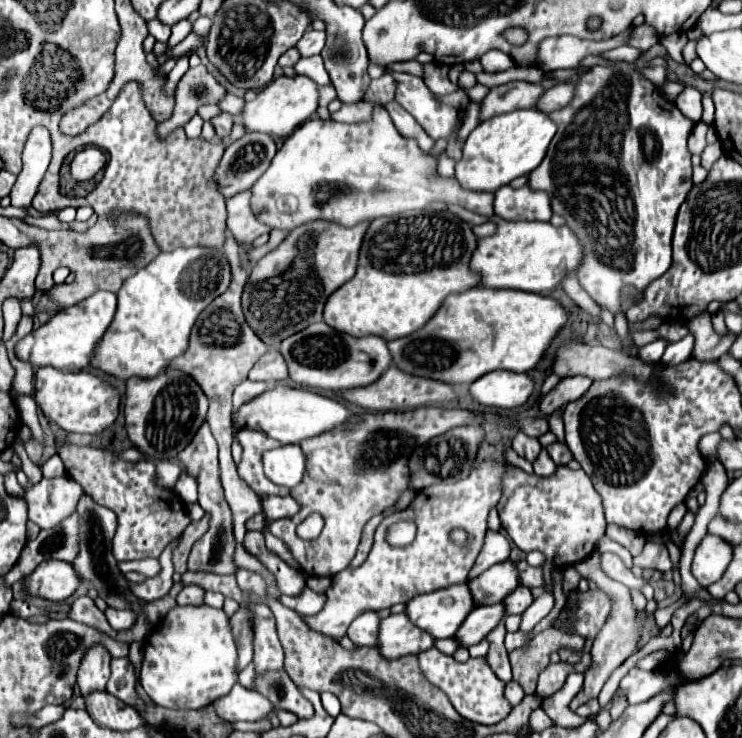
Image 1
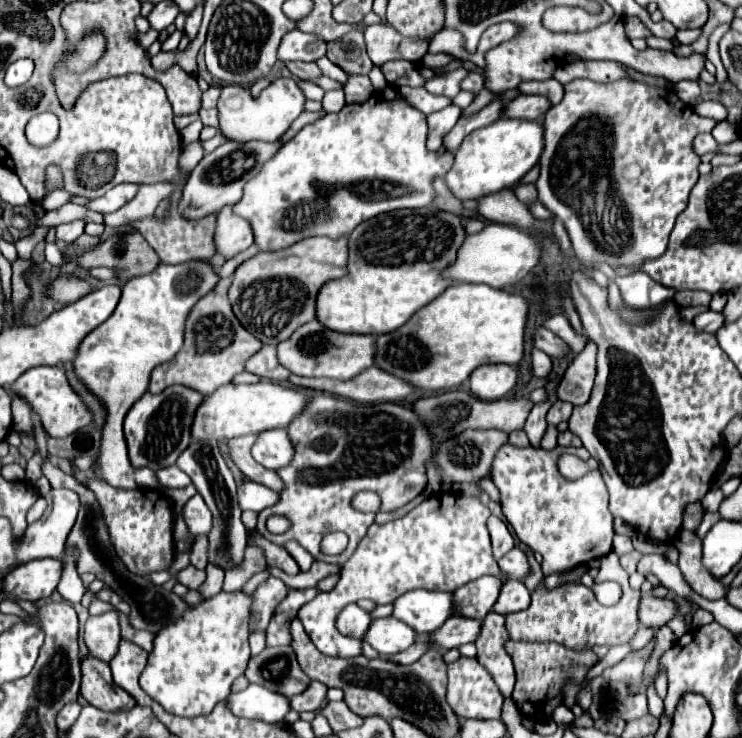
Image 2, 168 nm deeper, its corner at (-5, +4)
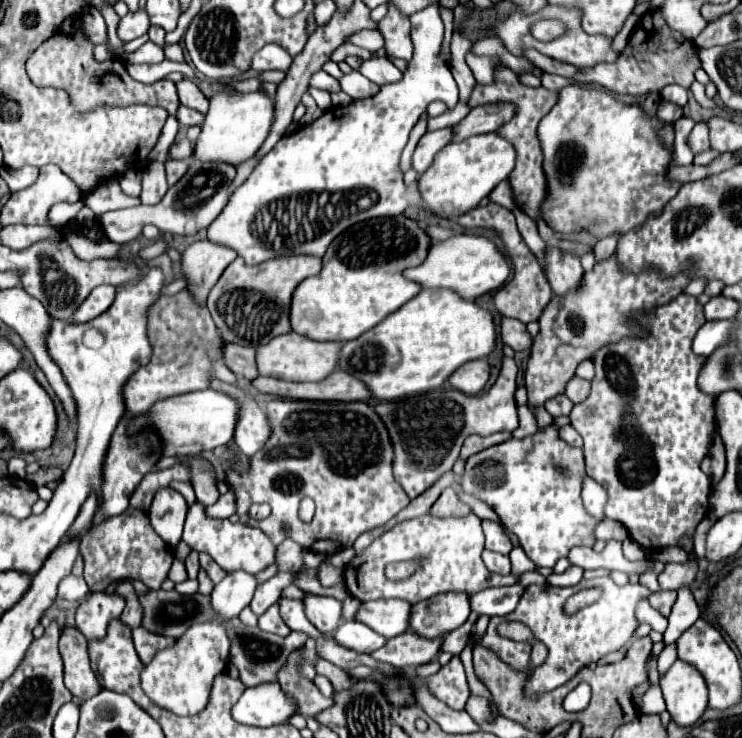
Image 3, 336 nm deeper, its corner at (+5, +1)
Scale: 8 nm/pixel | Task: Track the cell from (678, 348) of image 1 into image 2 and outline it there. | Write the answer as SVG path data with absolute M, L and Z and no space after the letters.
M707 310L707 312L699 314L699 316L695 316L693 322L695 322L697 330L711 332L711 334L715 334L715 332L725 324L725 320L723 320L723 312L713 312L713 310Z

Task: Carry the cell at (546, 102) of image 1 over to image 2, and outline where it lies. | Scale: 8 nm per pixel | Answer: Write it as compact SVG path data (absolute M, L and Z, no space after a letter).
M519 94L515 100L507 102L503 106L501 118L513 118L513 120L537 120L541 114L549 110L549 100L545 96L529 96Z

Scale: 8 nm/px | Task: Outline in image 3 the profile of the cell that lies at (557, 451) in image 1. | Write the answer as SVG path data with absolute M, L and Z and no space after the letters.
M571 425L561 427L561 429L559 429L559 437L561 437L565 443L573 445L573 447L583 447L583 439L573 431L573 427L571 427Z

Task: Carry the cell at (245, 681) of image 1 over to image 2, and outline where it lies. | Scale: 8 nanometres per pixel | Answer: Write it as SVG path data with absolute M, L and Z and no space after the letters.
M251 632L249 644L251 644L251 654L261 652L265 648L265 632Z

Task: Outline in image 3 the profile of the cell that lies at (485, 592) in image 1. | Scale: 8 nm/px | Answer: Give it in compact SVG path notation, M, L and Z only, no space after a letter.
M441 593L415 603L411 629L421 631L421 635L429 635L433 639L463 625L469 613L471 607L467 593Z

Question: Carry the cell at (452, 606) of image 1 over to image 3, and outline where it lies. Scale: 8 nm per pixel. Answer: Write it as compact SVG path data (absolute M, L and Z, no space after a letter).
M379 599L363 603L357 621L365 623L373 631L385 637L397 637L407 633L411 627L411 609L413 603L405 599Z

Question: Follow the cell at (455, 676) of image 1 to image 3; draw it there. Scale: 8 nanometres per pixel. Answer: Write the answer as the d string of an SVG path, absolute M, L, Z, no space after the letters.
M455 655L451 659L451 663L459 663L459 665L445 665L445 673L439 671L437 675L429 677L429 691L443 703L447 703L451 709L461 711L465 709L469 697L471 697L471 689L465 677L465 669L463 663L459 659L459 655Z

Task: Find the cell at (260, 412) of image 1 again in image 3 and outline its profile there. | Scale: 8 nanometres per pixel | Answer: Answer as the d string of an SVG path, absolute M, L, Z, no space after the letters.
M213 389L163 399L147 411L149 419L153 419L153 427L157 427L161 435L165 435L165 455L199 455L203 451L227 445L233 439L239 413L241 405L237 399Z

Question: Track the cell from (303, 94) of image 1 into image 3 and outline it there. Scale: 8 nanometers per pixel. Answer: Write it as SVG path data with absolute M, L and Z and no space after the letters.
M235 89L217 91L209 97L209 111L201 125L201 135L195 141L195 157L205 161L243 163L253 157L267 139L275 119L275 101L259 91L241 93Z

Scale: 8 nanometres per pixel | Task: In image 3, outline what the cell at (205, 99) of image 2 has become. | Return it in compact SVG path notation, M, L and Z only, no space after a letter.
M183 79L181 83L177 83L177 91L179 91L179 99L181 99L181 105L189 107L189 109L195 109L199 113L205 113L207 107L209 107L209 99L207 95L199 89L199 85L191 79Z

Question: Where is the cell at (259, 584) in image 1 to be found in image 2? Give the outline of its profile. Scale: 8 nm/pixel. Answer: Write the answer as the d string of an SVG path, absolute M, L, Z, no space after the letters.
M269 578L253 592L253 606L251 606L251 630L265 630L277 604L287 596L289 588L279 578Z

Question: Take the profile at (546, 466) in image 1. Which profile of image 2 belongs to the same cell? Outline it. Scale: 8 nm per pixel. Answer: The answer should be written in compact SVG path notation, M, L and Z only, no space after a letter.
M547 426L547 432L545 432L543 440L541 440L541 446L543 446L545 450L555 448L555 444L557 444L557 434L559 434L557 426Z

